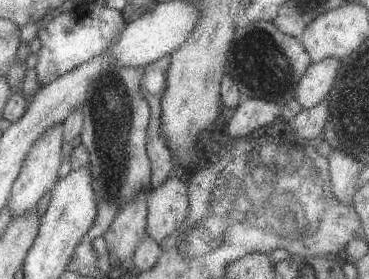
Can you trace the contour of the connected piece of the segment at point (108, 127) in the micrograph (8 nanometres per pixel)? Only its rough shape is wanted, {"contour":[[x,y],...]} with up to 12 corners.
{"contour":[[109,68],[83,102],[97,216],[85,242],[149,190],[145,68]]}

